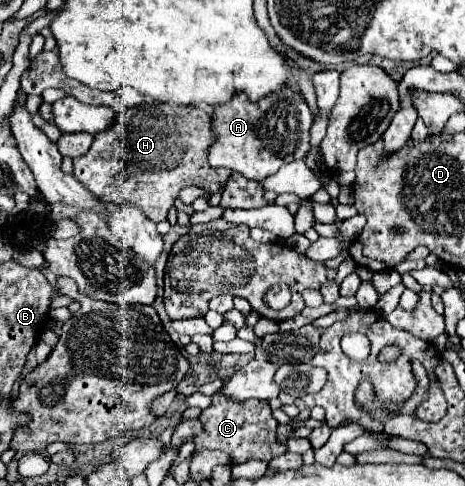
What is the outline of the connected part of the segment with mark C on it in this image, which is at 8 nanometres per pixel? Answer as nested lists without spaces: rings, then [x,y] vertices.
[[[213,394],[213,404],[205,408],[199,416],[203,424],[203,434],[197,436],[195,452],[199,450],[221,450],[233,458],[233,464],[243,464],[247,460],[263,460],[271,462],[275,456],[281,456],[287,448],[277,442],[277,422],[271,414],[267,402],[261,400],[231,400],[225,394]]]

